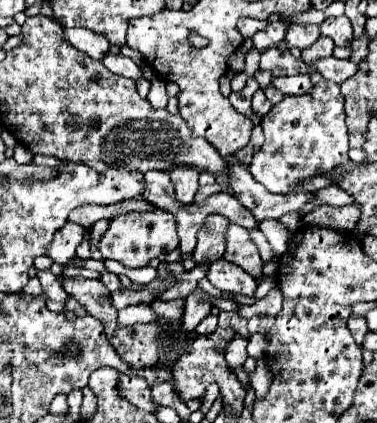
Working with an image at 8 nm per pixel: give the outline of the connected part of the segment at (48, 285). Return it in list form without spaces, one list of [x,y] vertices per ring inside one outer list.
[[[45,270],[45,272],[37,272],[37,276],[39,276],[39,280],[41,280],[43,296],[45,296],[47,300],[61,302],[61,304],[65,304],[65,302],[67,302],[69,294],[63,290],[63,286],[57,282],[57,278],[55,278],[49,270]]]

